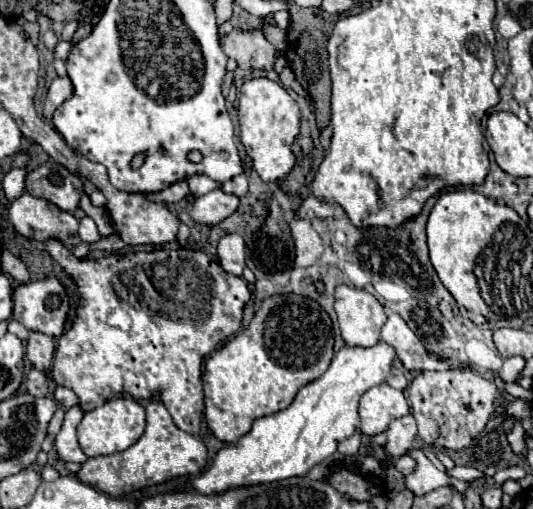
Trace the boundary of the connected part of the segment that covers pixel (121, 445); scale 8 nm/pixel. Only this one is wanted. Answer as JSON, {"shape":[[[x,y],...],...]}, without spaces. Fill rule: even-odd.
{"shape":[[[112,398],[104,406],[90,410],[84,414],[82,422],[78,424],[78,442],[86,456],[102,456],[102,454],[114,454],[130,448],[144,432],[146,416],[144,408],[134,398]]]}

